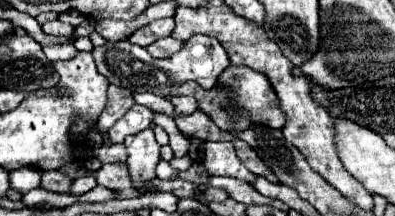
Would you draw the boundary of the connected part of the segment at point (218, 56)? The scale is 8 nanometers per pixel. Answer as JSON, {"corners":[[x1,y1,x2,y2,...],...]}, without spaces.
{"corners":[[194,35,188,43,184,43,182,51,178,51,176,55,172,55,170,59,154,59,144,47,132,45,128,43,128,39,124,41,108,41,102,47,94,47,94,61,98,71,112,83,118,87,126,87,134,93,142,93,142,91,152,91,164,99,170,99,170,89,176,83,184,83,188,79,196,81,200,87,204,89,212,89,218,75,230,65,230,59,224,51,224,47,218,43,218,39,214,37,206,37,206,35]]}

